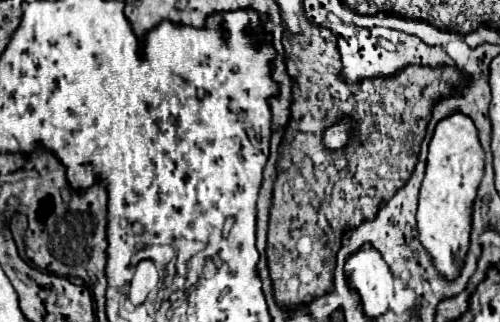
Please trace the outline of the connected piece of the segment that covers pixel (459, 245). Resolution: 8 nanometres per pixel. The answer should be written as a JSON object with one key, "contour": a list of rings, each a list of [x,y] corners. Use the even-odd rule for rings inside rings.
{"contour":[[[458,112],[438,122],[430,142],[426,176],[420,188],[416,230],[418,240],[430,254],[434,268],[444,280],[458,278],[464,266],[464,258],[470,246],[472,204],[476,200],[482,174],[484,174],[484,152],[478,142],[478,130],[474,128],[472,120]]]}

